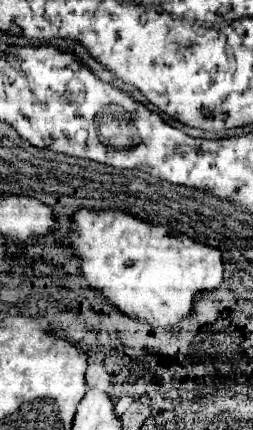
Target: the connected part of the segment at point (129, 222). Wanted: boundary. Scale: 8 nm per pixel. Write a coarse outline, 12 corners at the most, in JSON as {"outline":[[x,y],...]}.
{"outline":[[126,210],[62,240],[86,284],[170,328],[222,284],[220,248]]}

